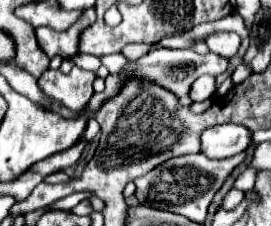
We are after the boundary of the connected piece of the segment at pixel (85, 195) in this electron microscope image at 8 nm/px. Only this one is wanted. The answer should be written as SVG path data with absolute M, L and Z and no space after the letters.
M76 192L76 194L70 194L70 196L66 196L66 198L50 204L48 208L50 208L50 210L56 210L56 208L60 208L60 210L72 210L78 202L89 200L92 196L94 196L92 192Z

